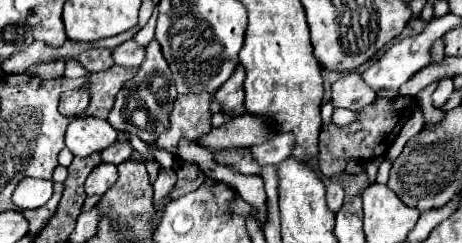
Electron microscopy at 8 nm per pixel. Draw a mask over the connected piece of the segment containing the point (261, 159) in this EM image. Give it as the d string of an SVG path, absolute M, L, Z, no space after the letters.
M291 134L273 136L265 144L257 144L257 148L251 148L253 158L259 162L259 166L267 166L267 164L275 166L281 160L285 160L291 154L291 150L293 150L293 136Z

